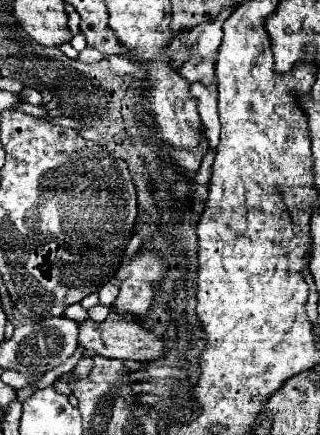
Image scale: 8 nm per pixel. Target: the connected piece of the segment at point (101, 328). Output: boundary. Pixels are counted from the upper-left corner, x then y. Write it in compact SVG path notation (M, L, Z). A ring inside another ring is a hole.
M115 311L109 313L109 317L103 323L97 323L93 319L85 319L79 323L79 345L85 349L95 351L97 355L111 357L111 359L133 359L133 361L149 361L163 355L165 343L155 337L153 333L145 331L139 323L133 319L127 319Z

